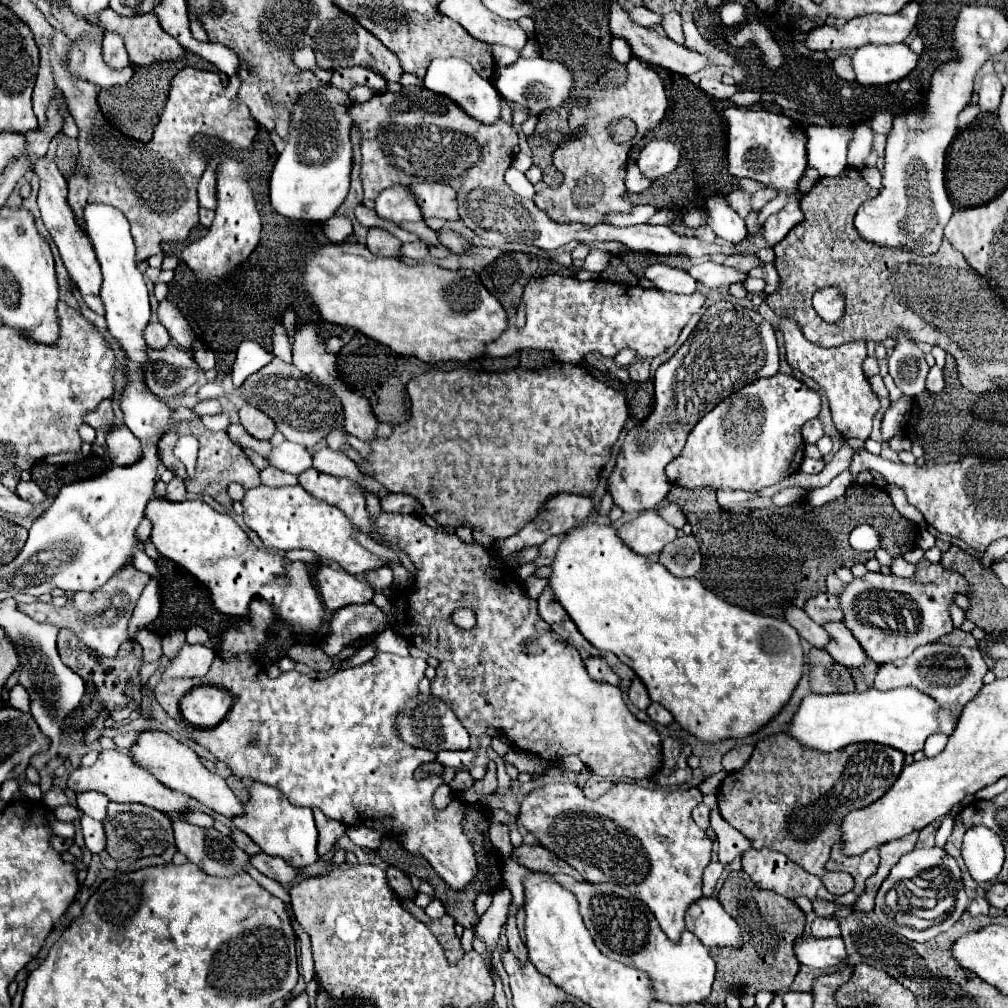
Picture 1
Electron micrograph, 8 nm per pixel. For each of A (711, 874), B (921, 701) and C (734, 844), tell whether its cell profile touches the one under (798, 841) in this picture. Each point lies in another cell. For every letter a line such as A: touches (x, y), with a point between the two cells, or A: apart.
A: apart
B: touches (843, 747)
C: touches (734, 827)

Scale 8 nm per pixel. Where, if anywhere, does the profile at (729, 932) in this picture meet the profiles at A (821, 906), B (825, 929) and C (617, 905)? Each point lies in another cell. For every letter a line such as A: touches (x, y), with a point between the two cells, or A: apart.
A: apart
B: apart
C: touches (697, 938)

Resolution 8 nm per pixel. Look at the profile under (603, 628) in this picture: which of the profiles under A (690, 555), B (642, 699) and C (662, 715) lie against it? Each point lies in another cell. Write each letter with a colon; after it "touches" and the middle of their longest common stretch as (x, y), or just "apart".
A: touches (672, 573)
B: touches (645, 687)
C: touches (666, 708)

